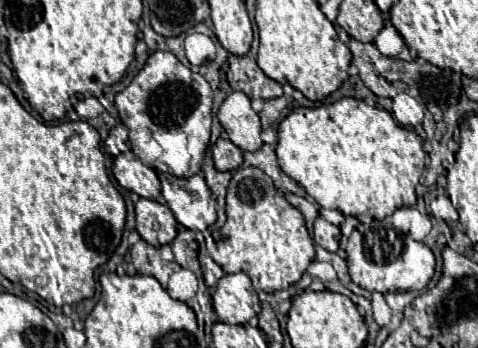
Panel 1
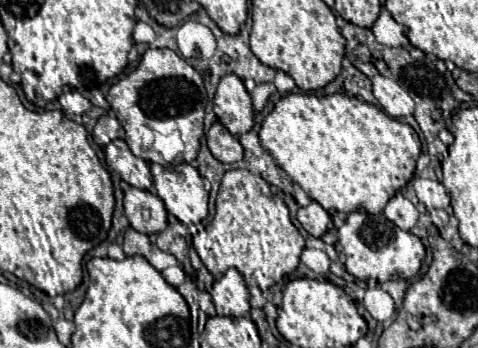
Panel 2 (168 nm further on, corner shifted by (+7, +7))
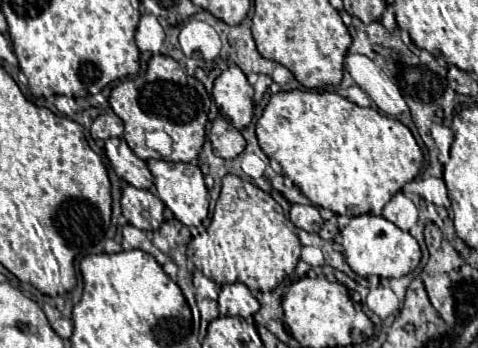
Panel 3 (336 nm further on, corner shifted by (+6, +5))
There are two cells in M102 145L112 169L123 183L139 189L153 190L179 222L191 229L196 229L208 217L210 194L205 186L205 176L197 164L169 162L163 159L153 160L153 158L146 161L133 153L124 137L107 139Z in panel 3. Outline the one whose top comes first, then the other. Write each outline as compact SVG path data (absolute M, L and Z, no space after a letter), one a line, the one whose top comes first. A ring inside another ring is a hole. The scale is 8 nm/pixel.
M124 137L107 139L102 143L112 169L123 183L135 188L153 190L154 179L148 161L141 159L129 148Z
M148 160L149 171L154 179L153 192L169 208L175 219L191 229L196 229L208 216L209 192L205 186L204 175L197 164L187 162L169 162L169 160Z

